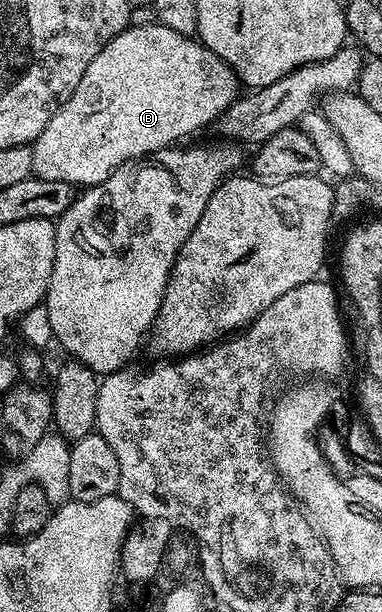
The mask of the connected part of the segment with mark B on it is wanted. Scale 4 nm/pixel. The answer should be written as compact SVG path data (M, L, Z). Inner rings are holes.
M162 23L148 26L129 26L124 31L119 32L110 42L106 42L106 46L102 46L102 50L98 50L94 62L90 62L90 66L86 66L86 74L82 74L82 82L78 82L74 94L70 94L70 98L56 111L54 118L50 118L50 122L46 122L46 130L42 130L42 134L38 134L38 138L31 145L33 173L43 180L66 182L73 186L100 184L106 178L110 178L110 174L118 166L131 160L141 160L142 157L154 154L163 148L179 145L183 141L180 140L183 136L188 136L191 132L206 127L207 124L215 125L224 115L224 111L238 99L241 88L242 85L237 80L232 67L226 62L222 62L222 58L218 58L218 54L205 48L199 39L178 34L178 30L170 30L170 26Z

